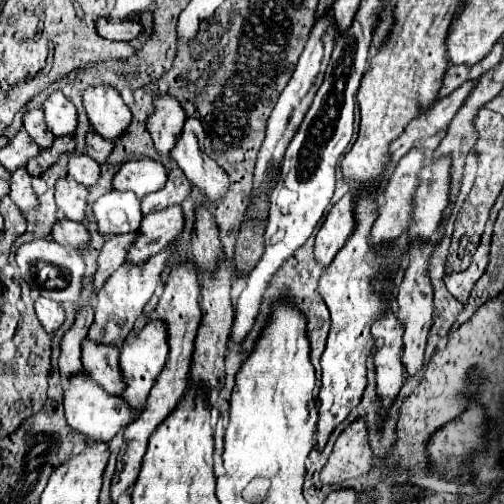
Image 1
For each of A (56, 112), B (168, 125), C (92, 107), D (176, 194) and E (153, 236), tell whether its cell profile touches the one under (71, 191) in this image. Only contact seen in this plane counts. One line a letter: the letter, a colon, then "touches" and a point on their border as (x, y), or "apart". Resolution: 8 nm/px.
A: apart
B: apart
C: apart
D: apart
E: apart

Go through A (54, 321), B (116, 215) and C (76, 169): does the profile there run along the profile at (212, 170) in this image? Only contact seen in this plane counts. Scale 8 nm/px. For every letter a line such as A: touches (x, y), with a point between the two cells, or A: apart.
A: apart
B: apart
C: apart

